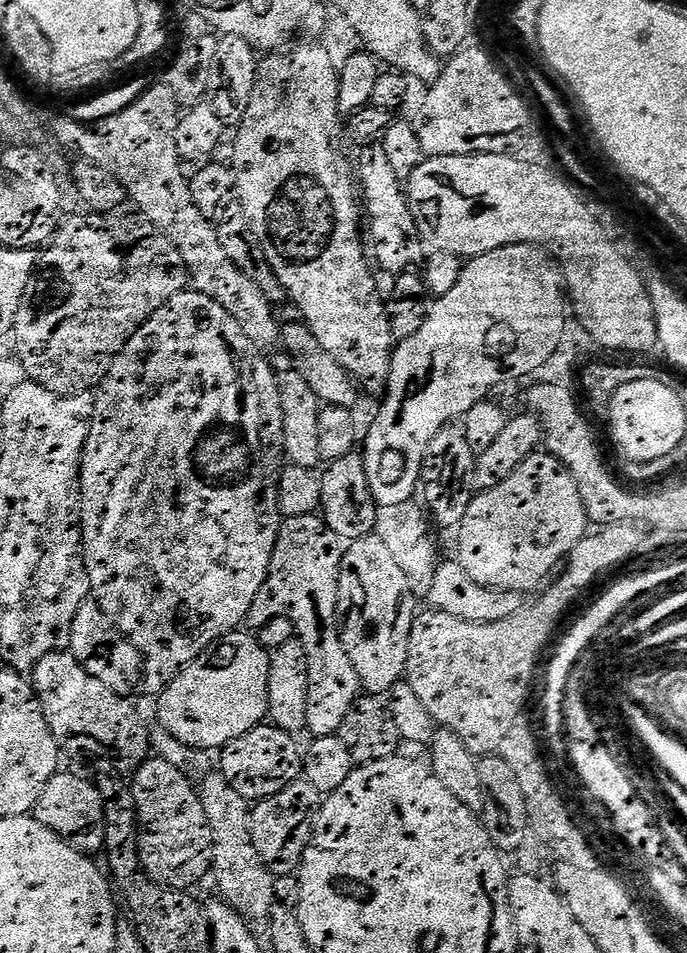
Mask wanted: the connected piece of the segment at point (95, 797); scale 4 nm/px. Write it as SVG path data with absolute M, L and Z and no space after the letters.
M60 770L46 782L34 809L38 822L52 830L76 851L87 854L104 852L106 838L106 814L104 799L99 787L84 776L75 776L72 772Z

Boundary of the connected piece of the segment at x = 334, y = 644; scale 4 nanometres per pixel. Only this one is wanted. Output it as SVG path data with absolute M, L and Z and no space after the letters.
M303 624L298 639L309 656L307 731L313 737L334 736L343 729L348 712L361 695L358 670L344 649L342 624Z

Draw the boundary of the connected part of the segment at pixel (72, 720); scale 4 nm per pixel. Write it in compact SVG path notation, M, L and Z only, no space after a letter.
M71 651L46 654L32 667L30 681L61 753L81 756L100 768L109 768L112 774L135 773L149 759L148 732L132 709L133 701L98 682L72 657Z

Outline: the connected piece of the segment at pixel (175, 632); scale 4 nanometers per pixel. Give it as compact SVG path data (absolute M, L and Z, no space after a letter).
M185 290L180 292L174 298L170 298L170 302L163 304L154 315L152 315L141 328L133 334L130 342L126 342L126 346L115 360L113 360L110 370L105 374L103 380L100 381L95 389L94 395L96 405L94 406L94 414L92 415L92 425L88 431L86 438L86 446L84 453L80 459L80 530L82 533L82 543L84 545L84 565L88 571L90 578L90 593L91 599L101 610L112 619L116 629L125 636L130 643L140 652L140 656L144 659L144 674L142 677L142 688L167 688L180 671L190 662L194 662L211 644L215 644L217 640L221 640L223 636L227 636L229 632L237 631L241 627L240 623L245 623L248 620L248 612L252 609L256 595L266 582L268 571L272 566L272 555L274 548L278 542L280 534L280 526L282 523L282 513L280 511L280 475L286 464L284 455L284 415L282 414L282 402L280 401L280 387L276 385L276 374L271 363L264 361L265 353L257 348L255 344L250 342L250 338L246 338L246 334L242 330L242 326L238 326L238 322L234 322L234 318L230 314L226 314L222 306L218 306L218 302L214 302L210 298L206 298L206 294Z

